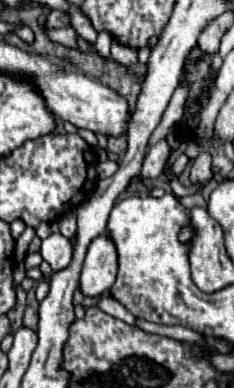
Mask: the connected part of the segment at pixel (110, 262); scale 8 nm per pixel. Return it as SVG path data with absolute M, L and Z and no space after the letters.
M108 231L92 239L88 245L88 253L82 265L80 289L88 297L100 297L108 293L118 271L118 253L116 245L110 239Z

